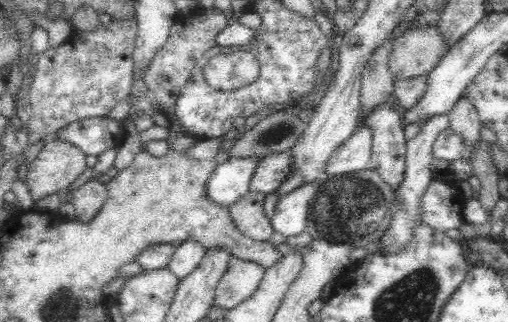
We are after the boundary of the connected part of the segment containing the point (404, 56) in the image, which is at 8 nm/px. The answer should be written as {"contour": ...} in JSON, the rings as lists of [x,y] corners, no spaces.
{"contour":[[[439,25],[406,29],[393,42],[390,72],[394,80],[407,80],[413,76],[429,74],[451,46],[441,35]]]}

